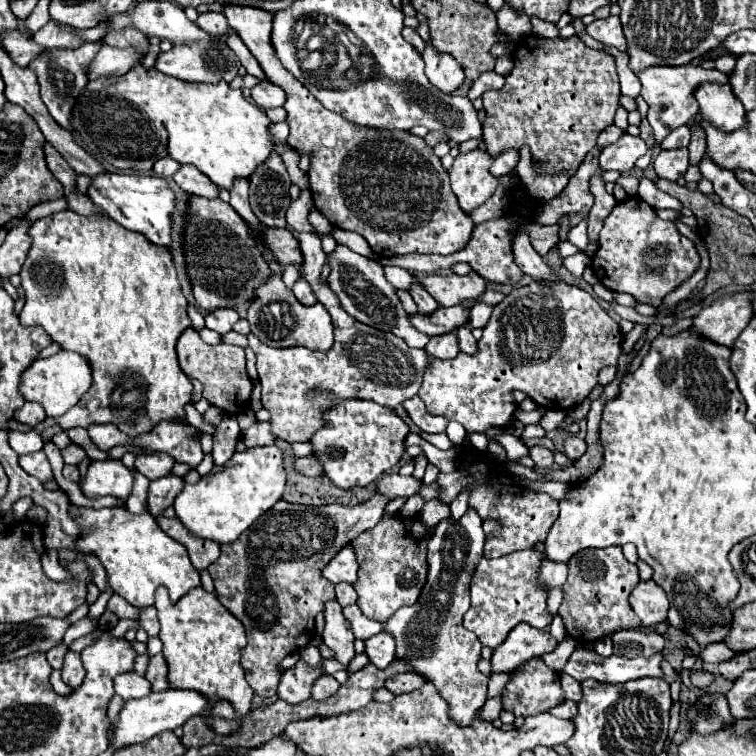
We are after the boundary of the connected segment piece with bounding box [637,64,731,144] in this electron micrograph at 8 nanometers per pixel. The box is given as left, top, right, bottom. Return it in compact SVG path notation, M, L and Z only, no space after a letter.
M653 66L643 70L641 74L637 74L643 88L641 88L641 96L643 100L649 104L649 112L647 112L647 120L653 128L655 140L657 144L661 144L661 140L675 128L687 124L689 120L693 120L699 114L699 106L697 100L693 98L693 90L697 90L697 86L701 86L701 82L717 82L717 84L729 84L731 74L715 70L715 68L703 68L703 66Z

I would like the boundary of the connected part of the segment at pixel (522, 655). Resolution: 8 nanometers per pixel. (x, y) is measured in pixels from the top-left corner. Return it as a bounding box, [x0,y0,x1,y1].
[491,622,557,672]

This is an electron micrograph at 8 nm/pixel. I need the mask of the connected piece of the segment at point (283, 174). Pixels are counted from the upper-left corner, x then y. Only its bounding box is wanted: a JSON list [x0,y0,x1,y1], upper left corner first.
[249,152,289,228]

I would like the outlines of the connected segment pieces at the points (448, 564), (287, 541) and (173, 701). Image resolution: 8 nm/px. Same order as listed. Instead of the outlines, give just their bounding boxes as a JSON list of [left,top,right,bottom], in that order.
[[383,508,489,726],[207,494,391,698],[111,688,211,748]]

